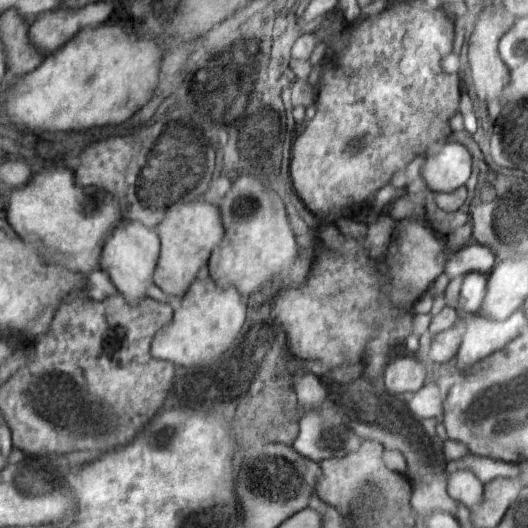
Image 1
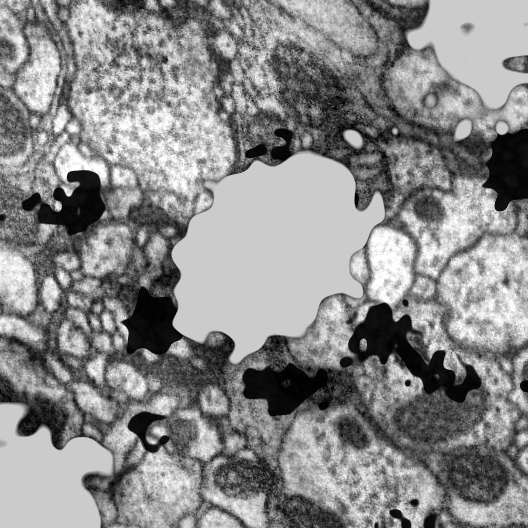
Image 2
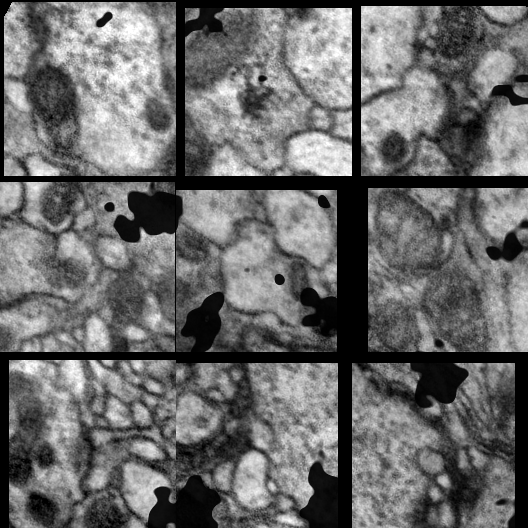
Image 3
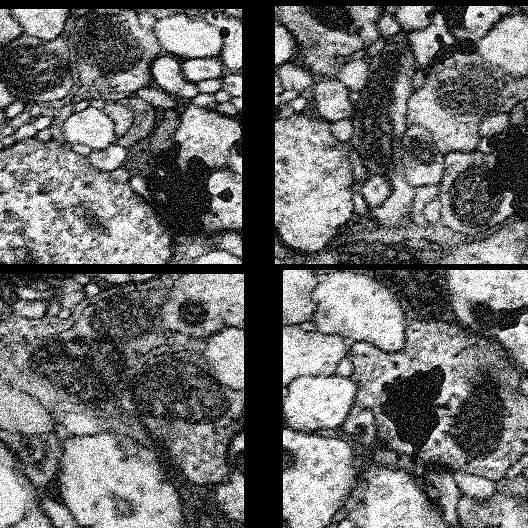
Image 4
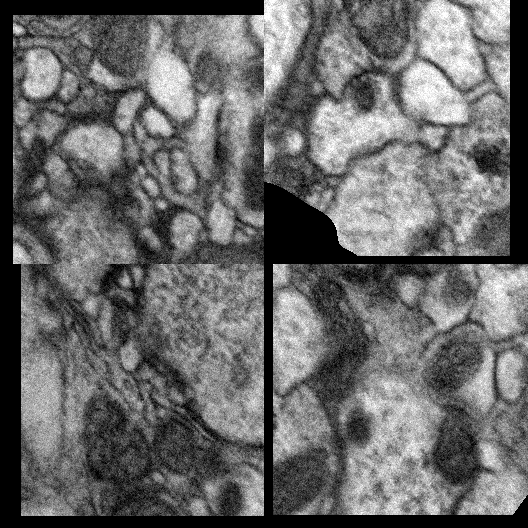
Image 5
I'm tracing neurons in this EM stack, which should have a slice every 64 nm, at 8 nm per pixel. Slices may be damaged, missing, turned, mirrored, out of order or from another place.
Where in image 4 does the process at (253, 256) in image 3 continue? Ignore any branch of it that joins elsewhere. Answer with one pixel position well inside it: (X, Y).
(220, 290)

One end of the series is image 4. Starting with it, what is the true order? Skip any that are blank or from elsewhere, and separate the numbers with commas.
4, 1, 5, 2, 3

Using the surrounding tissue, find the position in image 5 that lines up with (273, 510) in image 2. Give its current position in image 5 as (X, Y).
(468, 401)

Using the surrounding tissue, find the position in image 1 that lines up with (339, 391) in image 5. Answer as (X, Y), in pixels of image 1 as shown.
(188, 399)

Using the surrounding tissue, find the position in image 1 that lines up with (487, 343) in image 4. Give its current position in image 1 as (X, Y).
(128, 433)

